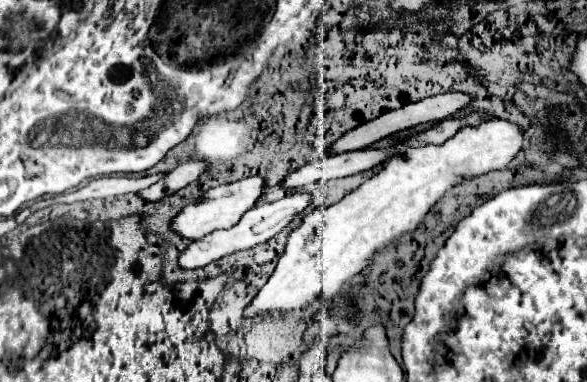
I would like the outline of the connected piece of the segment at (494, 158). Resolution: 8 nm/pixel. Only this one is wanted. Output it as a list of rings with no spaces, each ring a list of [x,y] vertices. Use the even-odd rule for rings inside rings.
[[[491,120],[491,124],[483,124],[479,128],[465,128],[463,132],[457,132],[451,140],[447,140],[441,146],[423,146],[415,150],[407,150],[405,156],[391,158],[379,174],[375,174],[371,180],[361,184],[357,190],[347,194],[341,202],[323,208],[313,210],[301,220],[301,226],[297,226],[289,234],[289,242],[285,248],[285,254],[281,256],[273,276],[269,282],[259,290],[251,306],[245,310],[245,318],[259,316],[263,312],[289,312],[297,310],[299,306],[311,304],[315,300],[329,300],[339,292],[345,280],[359,274],[377,252],[381,252],[387,244],[397,240],[405,232],[413,232],[417,224],[425,218],[429,208],[457,182],[487,174],[491,170],[503,170],[507,168],[521,152],[525,150],[525,130],[511,122],[511,120]]]

